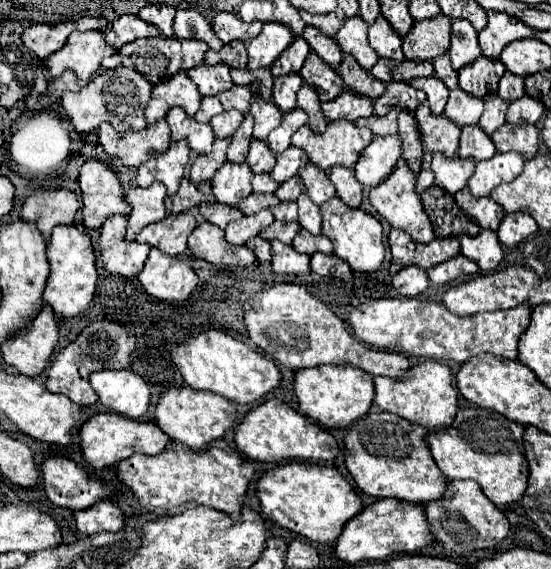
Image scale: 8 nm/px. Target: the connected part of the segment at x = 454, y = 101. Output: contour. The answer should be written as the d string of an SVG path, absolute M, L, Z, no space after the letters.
M455 88L449 92L449 102L443 114L461 128L467 124L477 124L479 116L483 114L483 100L479 100L477 96L467 96L467 92Z

